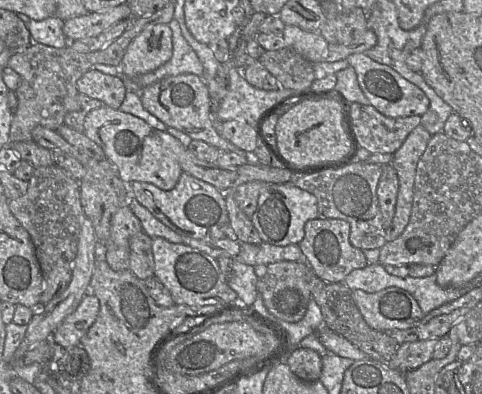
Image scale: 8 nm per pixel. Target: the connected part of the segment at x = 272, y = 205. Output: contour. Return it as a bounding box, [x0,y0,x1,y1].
[250,182,318,246]

